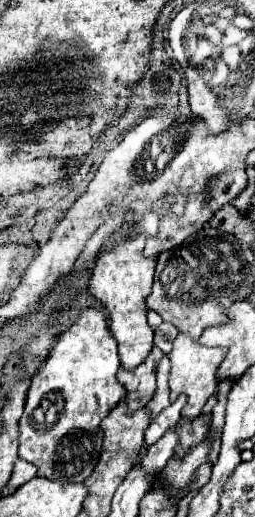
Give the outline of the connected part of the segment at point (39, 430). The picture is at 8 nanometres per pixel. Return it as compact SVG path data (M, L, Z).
M83 308L79 310L79 316L77 320L59 336L57 344L51 348L47 360L43 362L43 366L39 368L39 372L33 376L31 380L31 388L29 388L29 394L27 394L27 402L25 402L25 412L19 420L19 458L31 462L37 466L37 474L47 478L47 480L55 480L55 482L83 482L87 480L87 476L95 470L95 464L99 460L99 454L101 454L101 440L103 440L103 434L101 434L101 420L111 412L111 408L115 408L119 404L121 398L125 398L125 388L123 384L117 382L115 374L119 370L119 354L117 354L117 340L113 338L111 330L109 330L109 324L107 324L107 316L99 310L99 308Z

